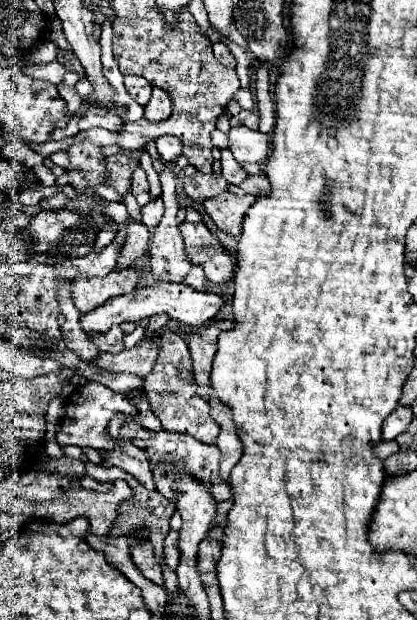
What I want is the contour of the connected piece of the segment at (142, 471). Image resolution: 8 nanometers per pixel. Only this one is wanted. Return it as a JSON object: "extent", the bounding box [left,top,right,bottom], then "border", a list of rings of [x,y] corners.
{"extent":[85,441,155,489],"border":[[[119,441],[121,447],[113,449],[113,451],[99,451],[99,449],[85,449],[85,455],[89,457],[89,461],[97,463],[97,465],[115,465],[123,471],[127,471],[129,475],[133,475],[139,483],[143,483],[145,487],[155,489],[153,483],[153,473],[151,473],[151,463],[147,459],[147,453],[127,441]]]}

